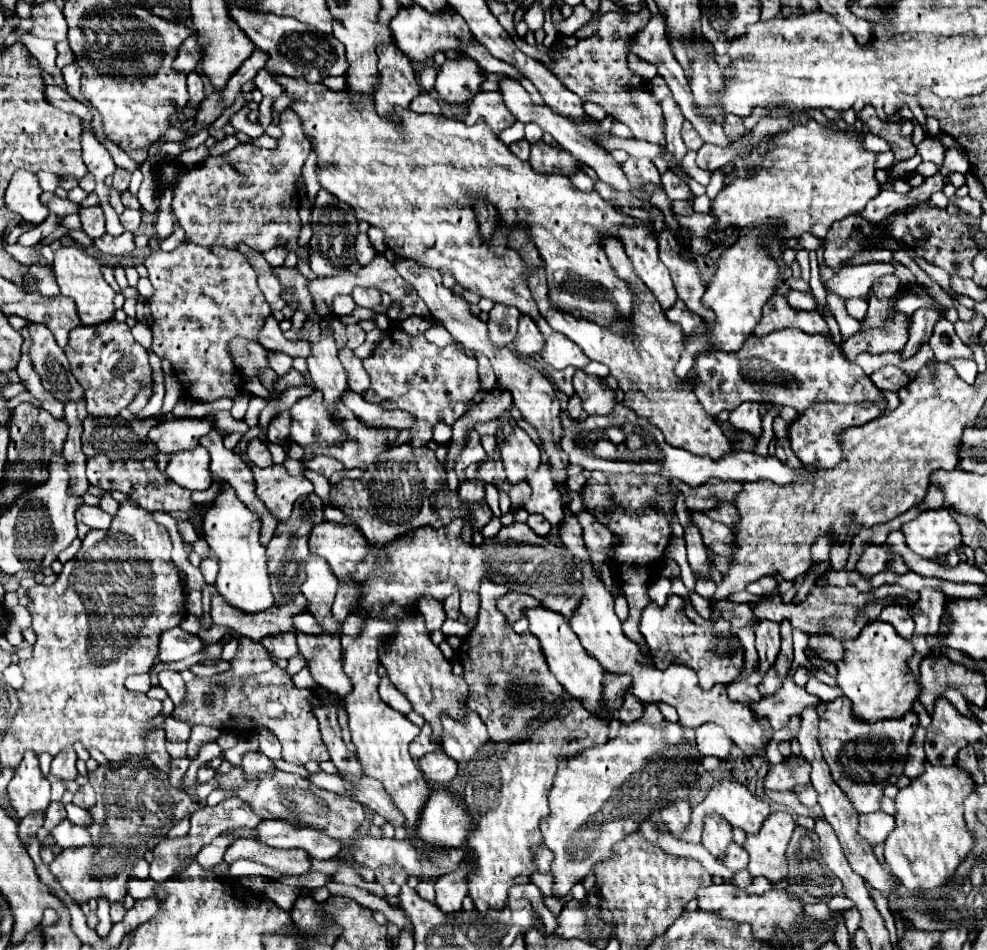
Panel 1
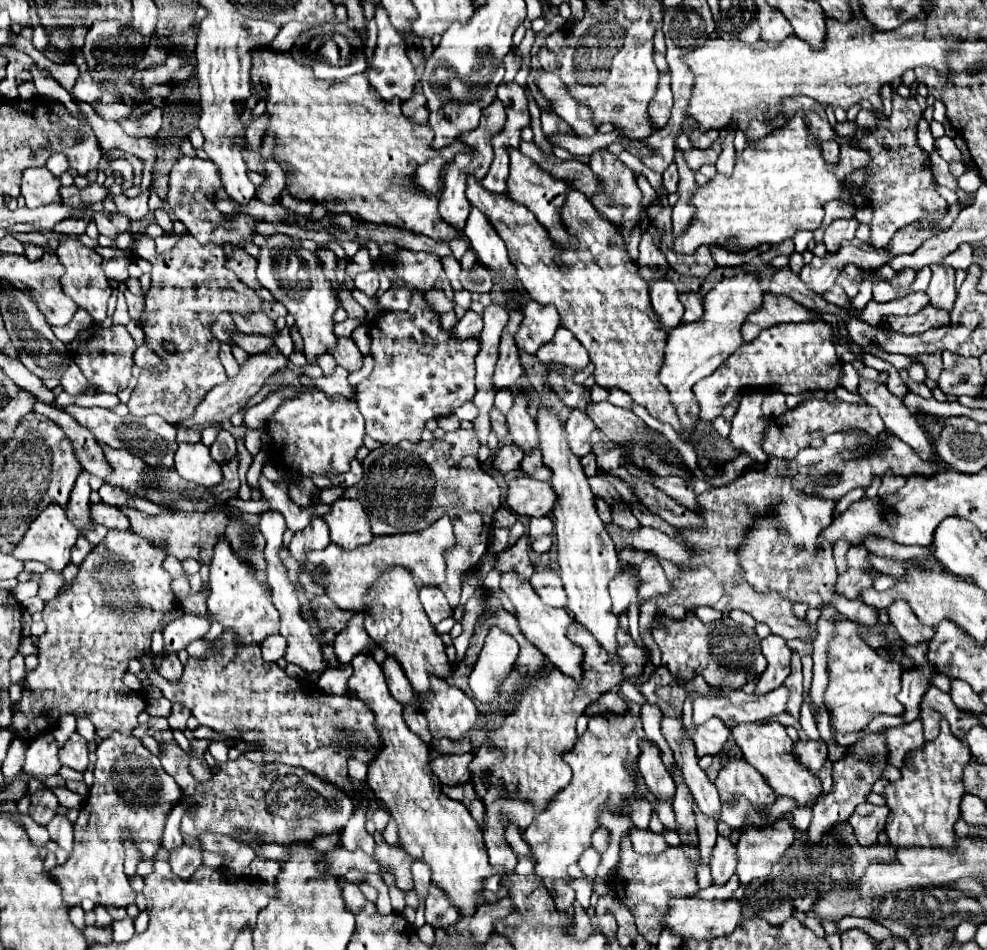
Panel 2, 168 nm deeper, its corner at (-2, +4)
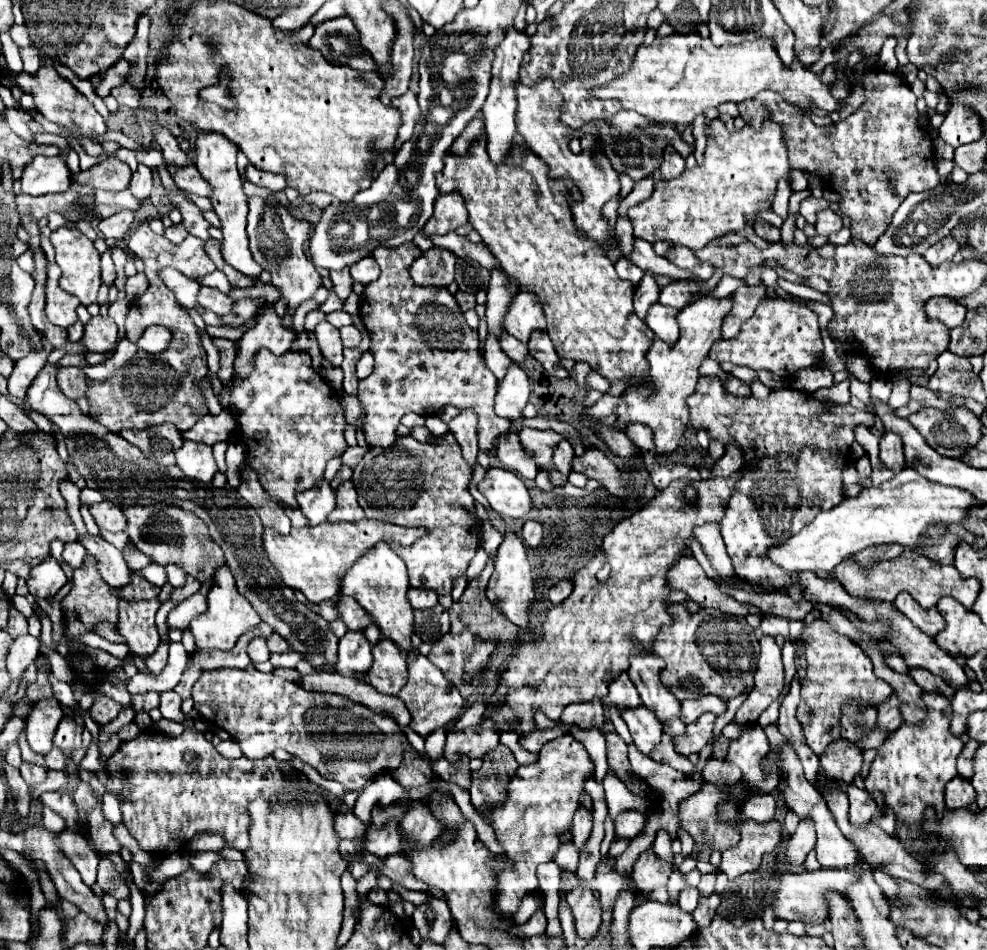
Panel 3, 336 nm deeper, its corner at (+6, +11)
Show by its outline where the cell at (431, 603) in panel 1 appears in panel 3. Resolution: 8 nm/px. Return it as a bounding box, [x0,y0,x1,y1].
[407,588,437,610]

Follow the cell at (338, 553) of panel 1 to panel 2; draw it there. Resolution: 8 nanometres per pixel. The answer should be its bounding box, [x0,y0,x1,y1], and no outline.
[323,499,373,551]

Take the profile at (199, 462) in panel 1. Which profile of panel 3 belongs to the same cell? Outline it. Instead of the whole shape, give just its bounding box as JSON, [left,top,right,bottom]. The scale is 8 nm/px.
[175,440,217,484]

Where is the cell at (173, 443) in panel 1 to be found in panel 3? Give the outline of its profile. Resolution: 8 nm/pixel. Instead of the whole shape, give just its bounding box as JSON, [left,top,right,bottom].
[235,308,295,376]

